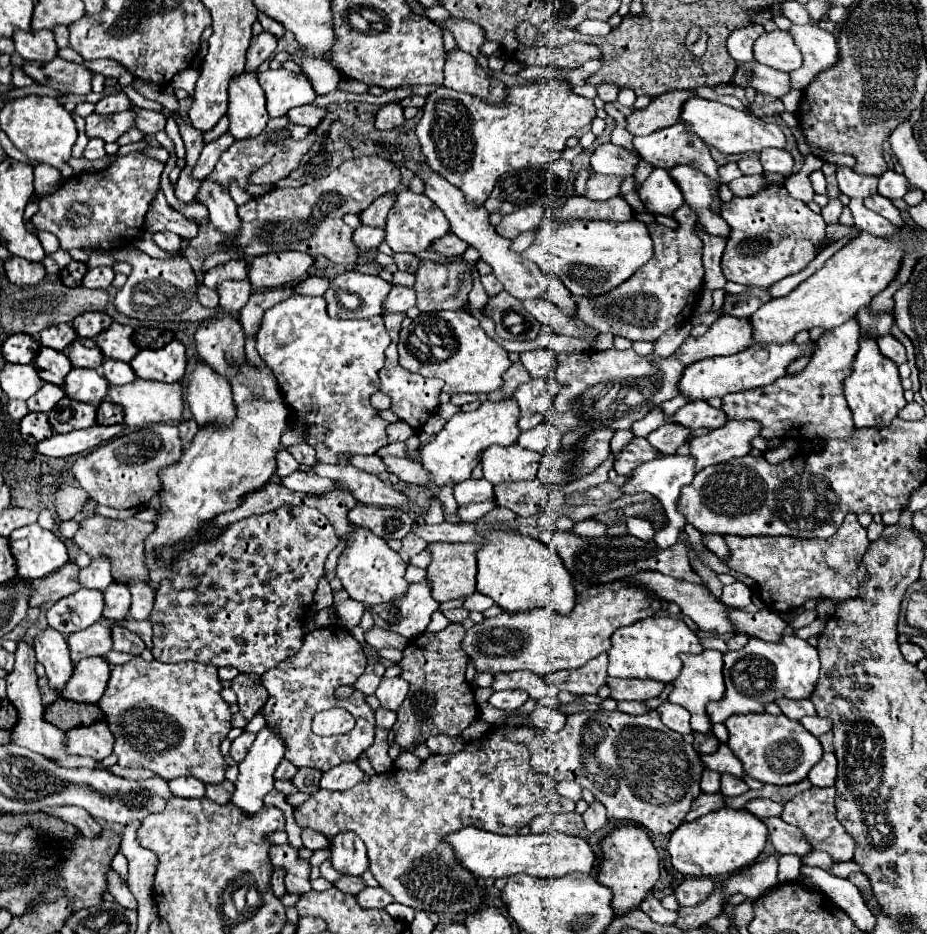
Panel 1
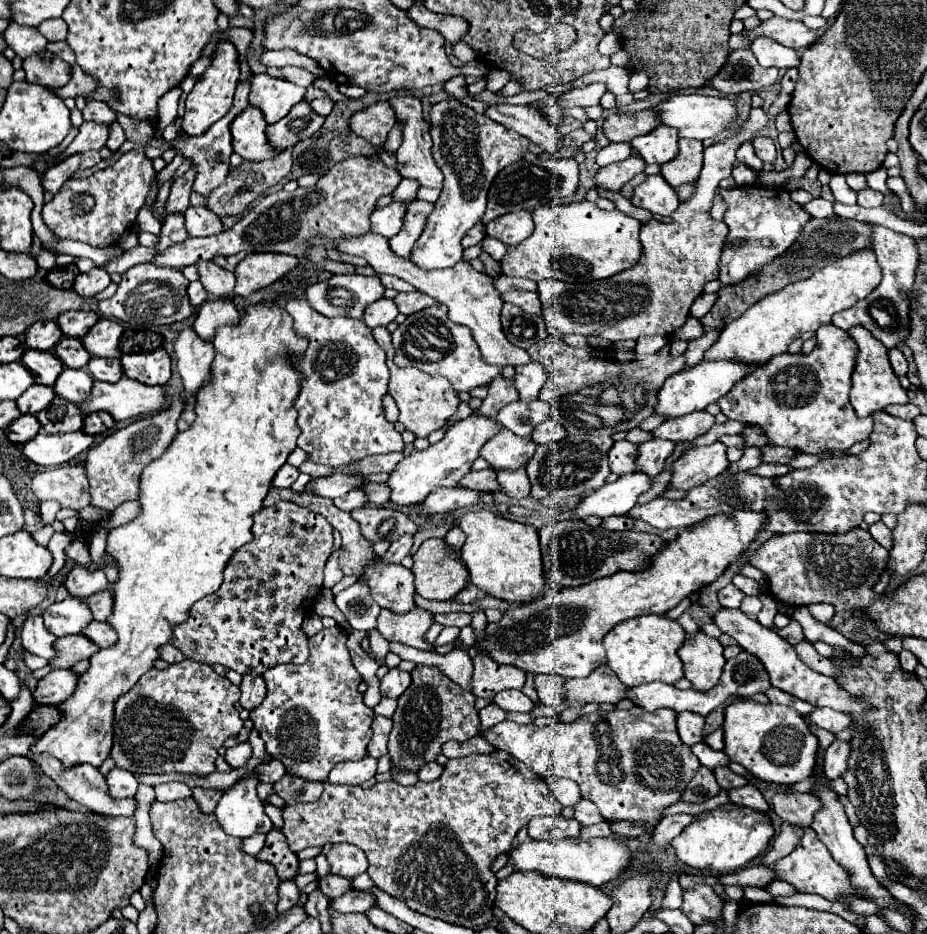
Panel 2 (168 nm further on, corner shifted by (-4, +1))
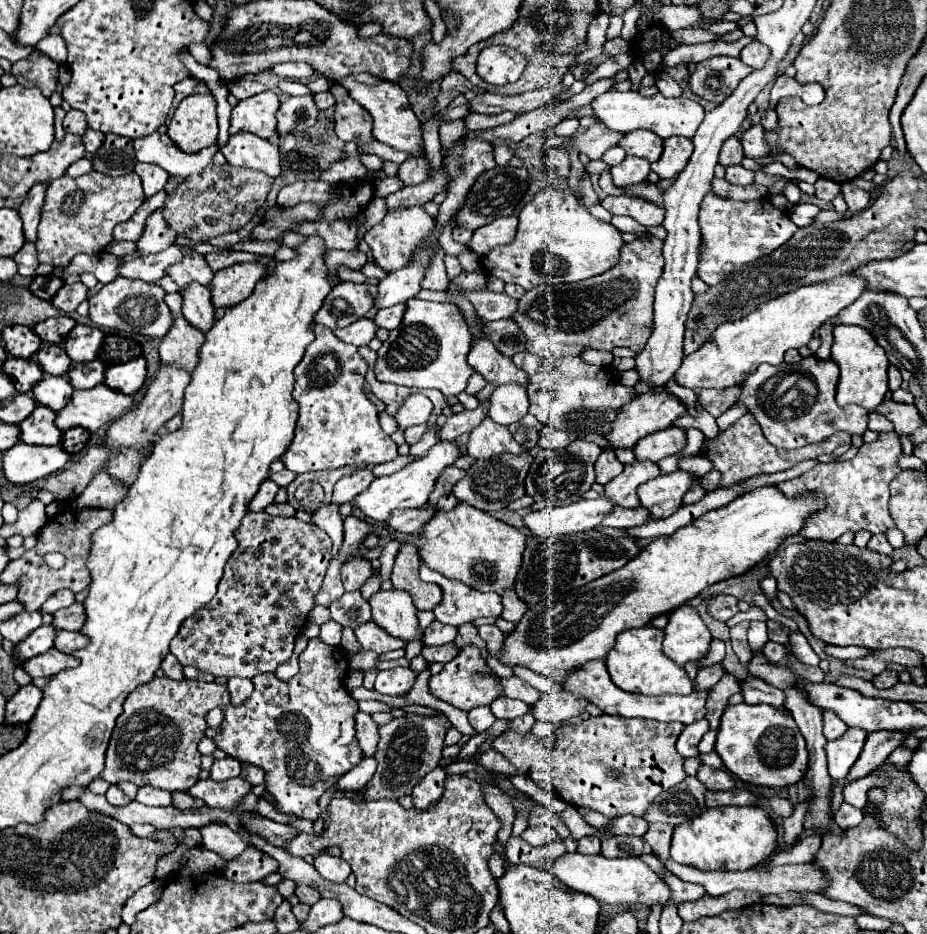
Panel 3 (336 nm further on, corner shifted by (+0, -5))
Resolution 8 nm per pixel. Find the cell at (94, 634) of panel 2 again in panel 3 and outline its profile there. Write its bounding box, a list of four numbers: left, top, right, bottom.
[54,632,86,654]

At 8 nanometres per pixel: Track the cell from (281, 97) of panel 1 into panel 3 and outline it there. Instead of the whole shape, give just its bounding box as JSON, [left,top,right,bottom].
[228,90,280,140]

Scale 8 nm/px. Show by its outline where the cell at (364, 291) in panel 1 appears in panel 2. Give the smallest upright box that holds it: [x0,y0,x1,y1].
[306,274,384,318]

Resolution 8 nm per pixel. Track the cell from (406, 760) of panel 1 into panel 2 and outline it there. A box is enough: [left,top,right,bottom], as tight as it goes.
[418,762,442,782]

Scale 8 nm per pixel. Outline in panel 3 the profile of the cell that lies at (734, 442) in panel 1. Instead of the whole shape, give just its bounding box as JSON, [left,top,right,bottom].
[638,470,694,520]

